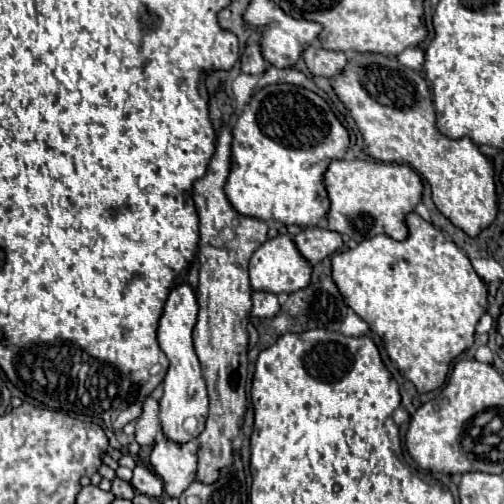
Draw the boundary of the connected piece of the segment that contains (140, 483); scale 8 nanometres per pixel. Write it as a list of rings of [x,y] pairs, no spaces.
[[[136,466],[133,469],[132,486],[140,494],[146,494],[148,498],[160,498],[164,494],[162,480],[152,470],[142,468],[142,466]]]

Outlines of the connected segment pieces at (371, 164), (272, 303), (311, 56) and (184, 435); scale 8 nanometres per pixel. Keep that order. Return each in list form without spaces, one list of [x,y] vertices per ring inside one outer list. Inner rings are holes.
[[[332,160],[324,180],[332,200],[330,214],[326,218],[330,230],[356,242],[364,242],[378,234],[386,234],[394,240],[408,238],[404,218],[422,202],[424,192],[420,174],[408,164],[386,164],[378,160]]]
[[[252,292],[252,302],[254,302],[252,316],[258,316],[258,318],[276,316],[280,310],[278,296],[272,292]]]
[[[320,46],[306,48],[304,60],[306,60],[308,70],[314,76],[324,76],[324,78],[338,76],[346,68],[346,62],[348,62],[346,54],[342,54],[342,52],[330,52],[330,50],[324,50]]]
[[[184,284],[184,286],[178,286],[166,300],[164,314],[160,318],[160,328],[158,328],[160,348],[170,360],[170,368],[164,378],[164,396],[160,400],[160,424],[162,424],[164,436],[172,440],[174,444],[194,440],[204,430],[202,422],[208,418],[206,380],[202,376],[202,366],[194,352],[194,342],[192,342],[192,330],[196,326],[196,316],[198,316],[198,304],[196,304],[194,290],[188,284]],[[188,418],[198,420],[194,430],[186,428],[184,422]]]

